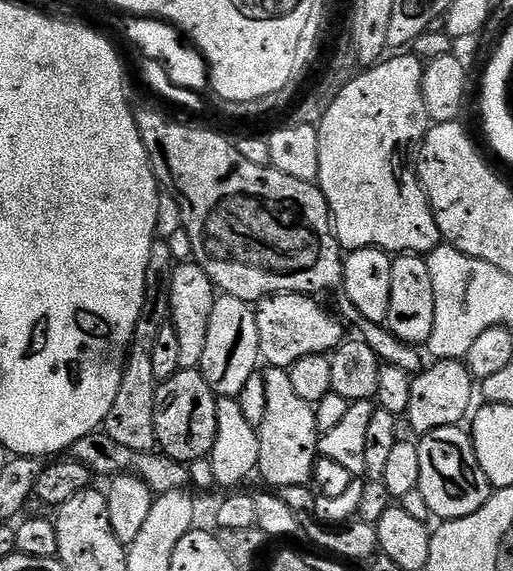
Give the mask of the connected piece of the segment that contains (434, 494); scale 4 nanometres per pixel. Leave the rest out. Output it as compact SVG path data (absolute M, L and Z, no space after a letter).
M461 425L448 428L436 428L431 434L421 435L417 439L420 452L420 480L418 490L428 503L431 515L438 520L463 518L472 516L472 512L479 510L490 499L492 487L488 476L484 476L484 468L480 468L480 460L476 460L474 441Z

